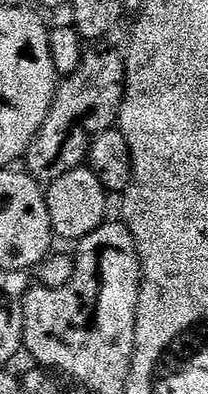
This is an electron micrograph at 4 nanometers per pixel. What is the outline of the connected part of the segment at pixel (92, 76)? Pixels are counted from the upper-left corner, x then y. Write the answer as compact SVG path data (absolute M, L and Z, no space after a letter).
M99 48L96 52L88 51L83 57L81 66L72 76L66 77L55 89L55 101L41 126L25 157L26 171L33 179L50 182L61 178L61 174L69 174L69 170L80 167L88 159L88 152L95 138L103 131L116 127L119 111L123 105L123 95L127 89L127 65L122 51L114 52L111 48Z

